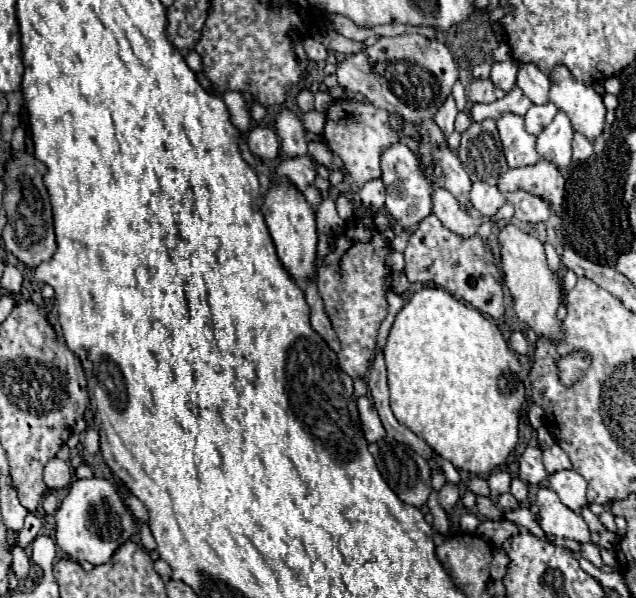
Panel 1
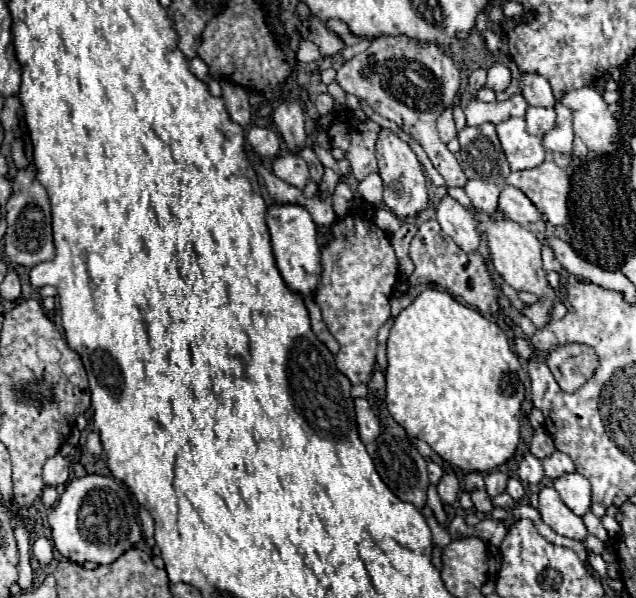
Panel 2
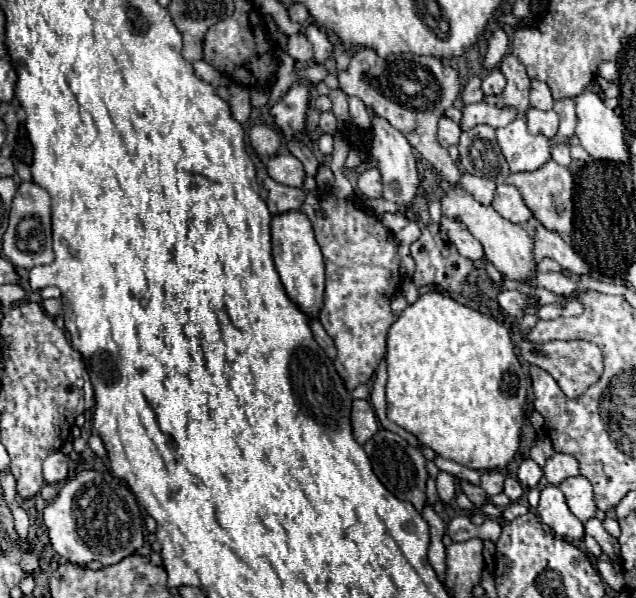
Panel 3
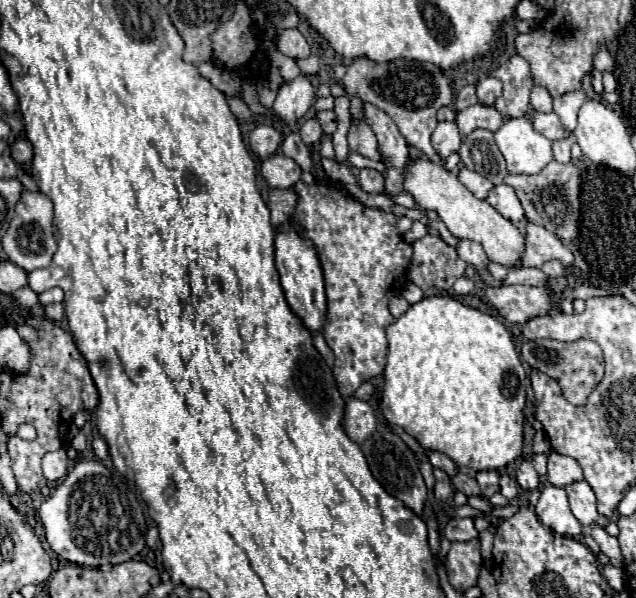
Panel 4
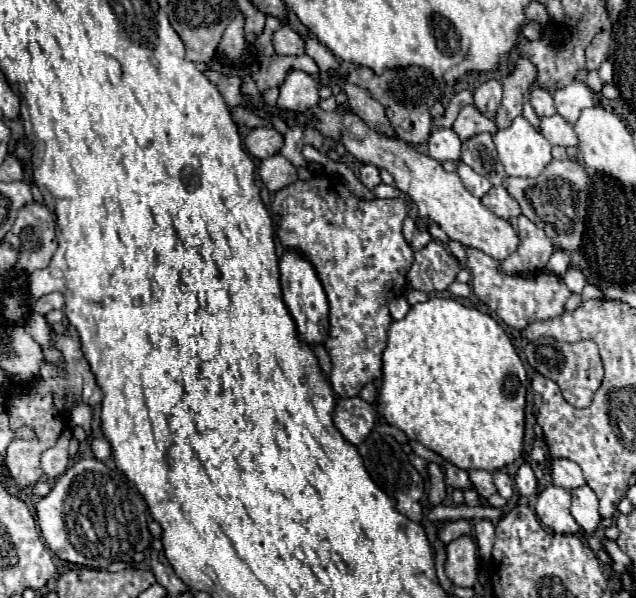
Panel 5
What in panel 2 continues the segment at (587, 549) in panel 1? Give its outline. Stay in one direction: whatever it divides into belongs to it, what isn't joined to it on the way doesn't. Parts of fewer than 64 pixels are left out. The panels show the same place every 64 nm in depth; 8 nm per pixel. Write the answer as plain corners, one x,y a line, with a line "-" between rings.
588,550
588,562
590,562
592,570
596,570
600,576
606,576
606,562
600,554
594,554
592,550

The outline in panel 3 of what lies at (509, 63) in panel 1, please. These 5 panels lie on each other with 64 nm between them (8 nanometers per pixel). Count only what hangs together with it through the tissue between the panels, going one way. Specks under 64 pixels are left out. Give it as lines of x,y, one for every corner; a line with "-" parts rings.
496,68
496,70
492,70
486,78
484,78
484,82
482,82
482,90
484,90
484,94
502,94
502,90
504,90
504,86
506,86
506,78
504,78
504,74

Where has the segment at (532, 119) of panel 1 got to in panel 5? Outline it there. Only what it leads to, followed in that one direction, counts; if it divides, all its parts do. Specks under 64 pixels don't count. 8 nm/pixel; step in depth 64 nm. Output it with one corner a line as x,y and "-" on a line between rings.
560,114
540,118
540,132
550,144
558,146
576,146
574,126
570,126

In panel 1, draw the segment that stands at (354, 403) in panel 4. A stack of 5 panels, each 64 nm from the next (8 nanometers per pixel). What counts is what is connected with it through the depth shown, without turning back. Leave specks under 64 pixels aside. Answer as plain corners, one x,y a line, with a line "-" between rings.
362,396
358,398
358,410
360,410
360,420
362,420
362,428
364,428
364,436
366,440
372,444
372,442
378,442
386,436
386,430
380,422
380,416
376,412
376,408
372,406
372,402

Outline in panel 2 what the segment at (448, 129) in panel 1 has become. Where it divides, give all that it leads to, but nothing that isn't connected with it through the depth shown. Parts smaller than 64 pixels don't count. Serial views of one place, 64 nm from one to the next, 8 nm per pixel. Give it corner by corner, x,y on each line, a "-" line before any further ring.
448,106
440,116
438,116
438,134
440,134
440,140
442,142
448,142
448,140
452,140
452,138
456,138
458,136
458,130
456,130
456,126
454,126
454,118
452,118
452,110
454,110
454,106

